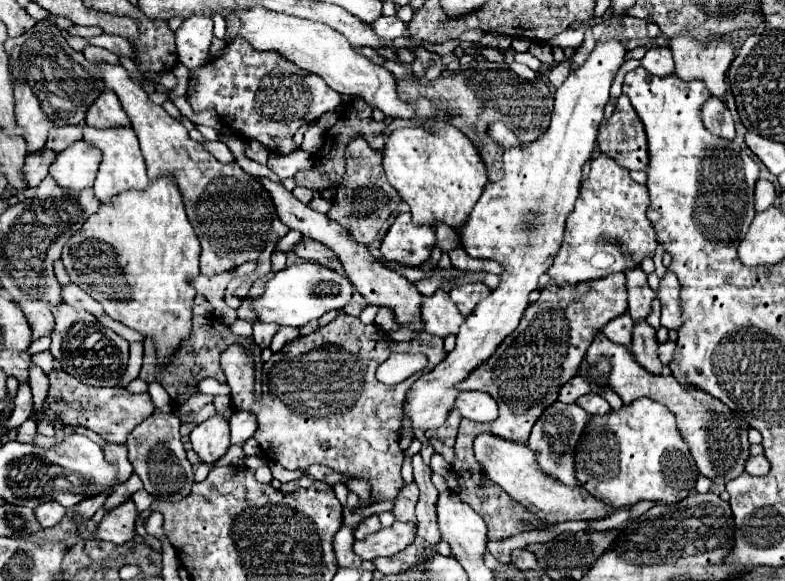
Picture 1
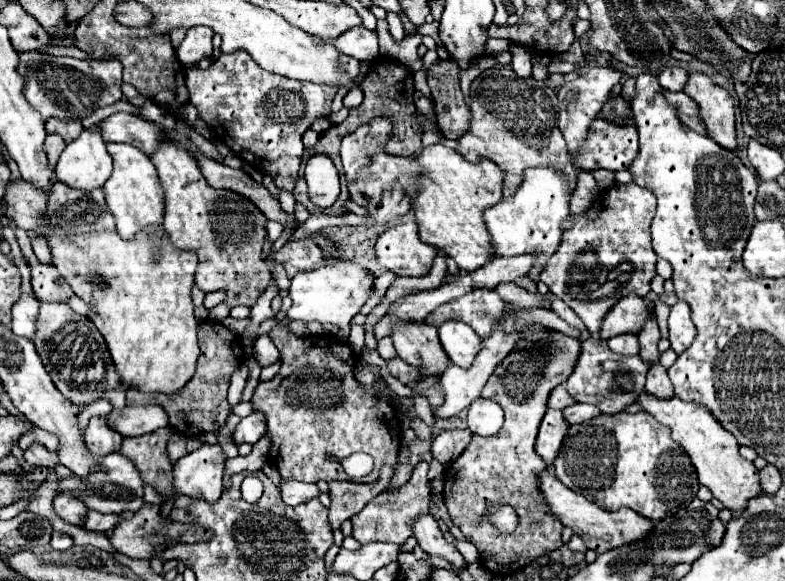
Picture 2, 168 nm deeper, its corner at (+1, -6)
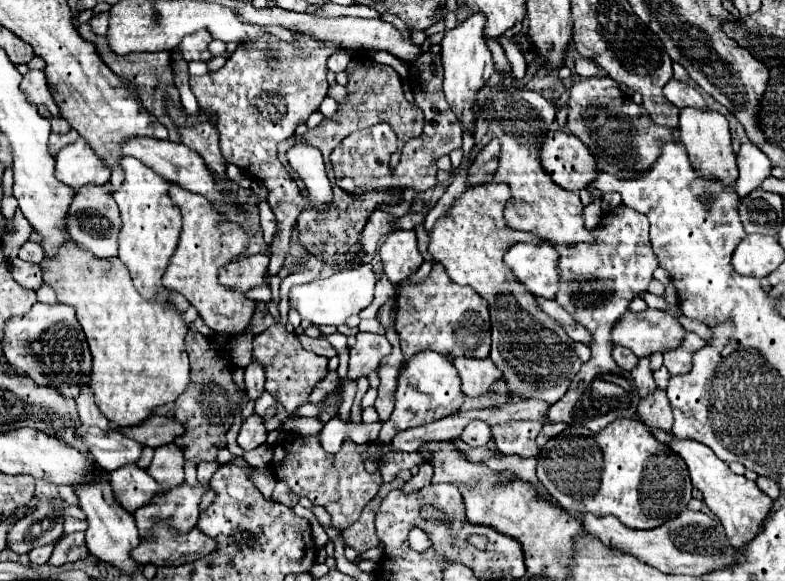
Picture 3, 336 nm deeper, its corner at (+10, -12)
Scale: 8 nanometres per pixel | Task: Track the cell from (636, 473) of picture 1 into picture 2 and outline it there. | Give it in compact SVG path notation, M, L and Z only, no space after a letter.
M621 411L619 415L599 415L587 423L571 425L555 457L553 471L555 477L561 483L565 483L571 491L581 493L583 497L591 499L599 507L607 511L629 507L651 521L661 521L667 515L673 515L679 509L687 507L693 501L693 497L697 497L699 491L697 473L689 455L679 443L671 439L669 427L655 421L653 415L647 415L647 411L639 411L639 413Z

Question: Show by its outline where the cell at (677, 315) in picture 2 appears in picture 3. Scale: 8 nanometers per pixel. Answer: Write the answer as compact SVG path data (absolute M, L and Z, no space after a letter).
M686 331L682 343L680 343L676 349L664 351L664 367L666 367L672 375L690 371L690 367L692 367L692 353L694 353L696 349L700 349L702 345L706 345L706 341L702 341L696 333Z

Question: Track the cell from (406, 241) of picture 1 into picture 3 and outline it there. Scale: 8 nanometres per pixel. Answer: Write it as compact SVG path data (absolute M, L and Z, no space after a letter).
M394 229L388 233L386 241L380 245L380 257L384 263L384 273L392 283L404 281L424 263L416 245L416 233L406 229Z

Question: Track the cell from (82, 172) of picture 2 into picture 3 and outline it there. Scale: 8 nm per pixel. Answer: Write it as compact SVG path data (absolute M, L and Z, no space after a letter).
M78 139L56 155L56 179L78 191L84 185L108 183L110 169L98 159L84 139Z

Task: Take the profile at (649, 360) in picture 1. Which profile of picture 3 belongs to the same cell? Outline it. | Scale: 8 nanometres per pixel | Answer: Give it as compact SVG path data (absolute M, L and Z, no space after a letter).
M656 387L648 397L644 397L638 405L638 415L648 427L660 427L664 431L672 429L672 409L666 397L666 391Z

